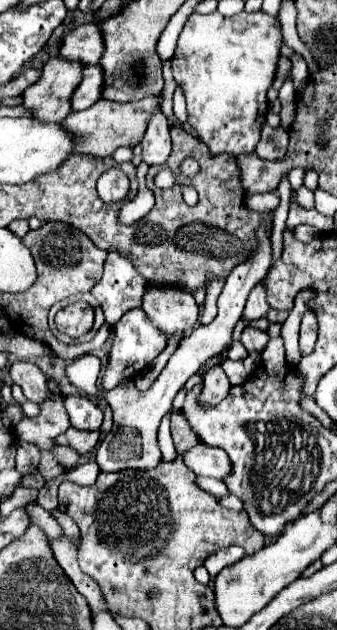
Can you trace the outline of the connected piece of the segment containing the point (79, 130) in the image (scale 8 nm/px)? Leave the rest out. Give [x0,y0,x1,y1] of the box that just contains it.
[62,96,160,156]

